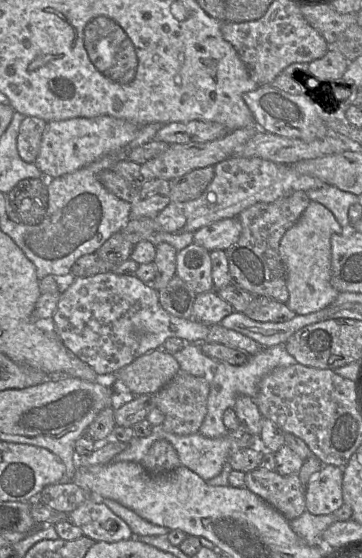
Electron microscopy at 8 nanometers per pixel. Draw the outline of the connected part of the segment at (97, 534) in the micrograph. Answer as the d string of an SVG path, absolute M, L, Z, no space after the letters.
M92 496L68 514L68 520L79 527L83 534L95 542L117 542L133 537L129 525L101 502L100 497Z

